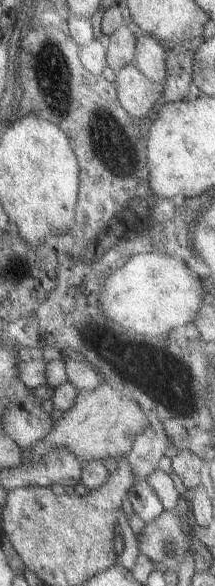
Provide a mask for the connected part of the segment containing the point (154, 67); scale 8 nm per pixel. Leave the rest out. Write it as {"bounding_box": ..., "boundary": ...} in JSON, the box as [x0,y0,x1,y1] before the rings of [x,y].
{"bounding_box":[131,35,167,83],"boundary":[[[144,35],[135,39],[134,57],[131,64],[138,69],[146,79],[162,83],[166,77],[167,51],[158,40],[151,35]]]}

